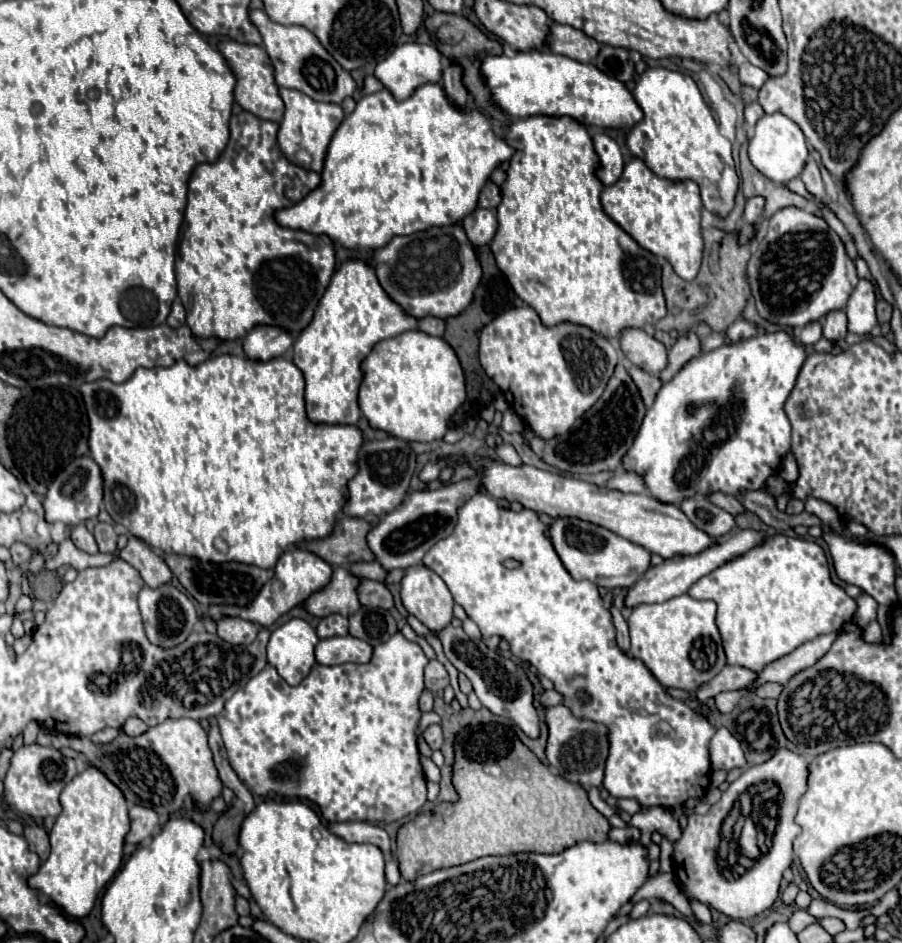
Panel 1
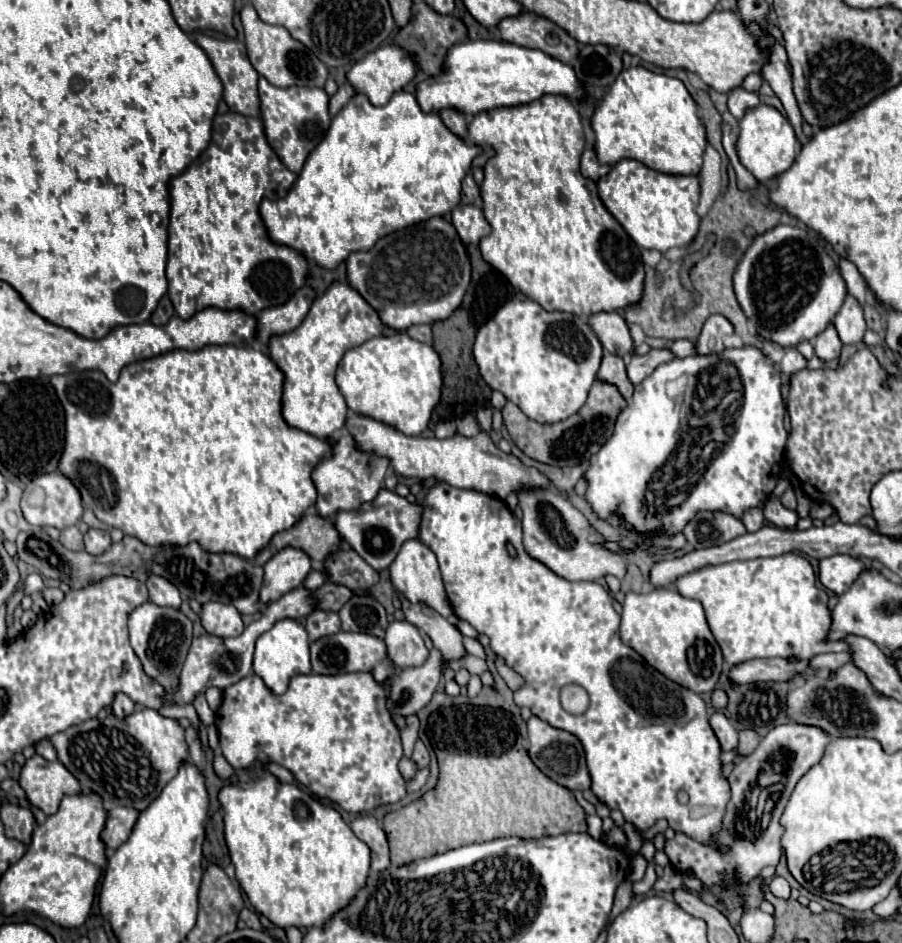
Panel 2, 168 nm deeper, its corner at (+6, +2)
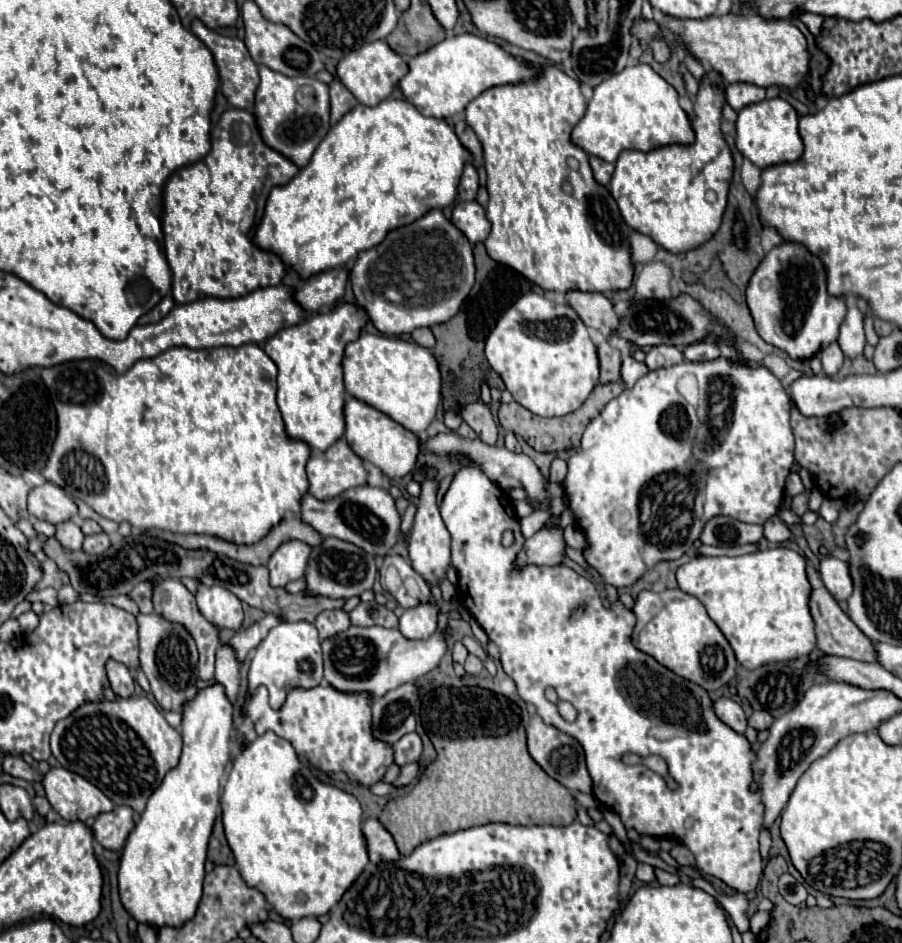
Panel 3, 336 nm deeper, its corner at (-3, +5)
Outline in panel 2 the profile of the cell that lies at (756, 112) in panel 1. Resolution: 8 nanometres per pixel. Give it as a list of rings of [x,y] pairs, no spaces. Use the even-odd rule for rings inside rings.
[[[738,87],[734,91],[728,93],[728,111],[736,117],[736,119],[742,119],[742,113],[750,107],[756,107],[760,101],[758,101],[758,95],[756,93],[750,93],[746,91],[744,87]]]

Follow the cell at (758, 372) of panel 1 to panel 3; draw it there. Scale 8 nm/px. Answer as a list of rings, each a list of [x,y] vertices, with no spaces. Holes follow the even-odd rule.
[[[715,358],[715,360],[707,360],[707,362],[681,362],[663,370],[653,370],[647,376],[643,376],[633,388],[625,388],[625,392],[617,398],[613,398],[605,410],[587,426],[583,438],[581,438],[581,448],[569,458],[569,472],[565,478],[565,492],[567,492],[567,500],[569,506],[575,510],[577,522],[581,526],[581,530],[587,534],[587,542],[589,546],[585,548],[585,558],[587,562],[599,572],[599,576],[603,580],[607,580],[609,584],[613,584],[615,588],[619,586],[631,586],[643,572],[651,570],[657,562],[661,560],[675,560],[681,558],[683,554],[687,554],[695,540],[701,534],[701,528],[707,520],[711,520],[713,516],[731,516],[743,522],[751,522],[751,524],[763,524],[767,518],[775,516],[779,510],[779,502],[783,498],[783,486],[785,486],[785,478],[789,476],[791,464],[793,464],[793,432],[789,426],[789,394],[785,392],[781,380],[765,366],[757,366],[751,368],[745,362],[735,362],[731,358]],[[685,374],[693,374],[697,378],[697,386],[699,386],[699,398],[697,404],[689,404],[683,394],[679,394],[677,386],[679,380]]]

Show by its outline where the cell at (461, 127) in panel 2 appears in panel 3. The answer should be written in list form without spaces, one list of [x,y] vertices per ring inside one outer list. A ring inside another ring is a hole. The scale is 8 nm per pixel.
[[[465,120],[455,122],[455,134],[461,140],[461,144],[475,156],[475,166],[479,166],[483,162],[483,150],[481,150],[481,142],[477,134],[471,130],[471,126],[467,126]]]

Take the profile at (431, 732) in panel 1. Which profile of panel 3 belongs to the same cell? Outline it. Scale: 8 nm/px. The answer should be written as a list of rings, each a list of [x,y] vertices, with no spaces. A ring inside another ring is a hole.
[[[413,762],[413,764],[403,766],[399,778],[397,778],[393,784],[395,784],[395,786],[407,786],[407,784],[411,784],[411,782],[419,776],[419,770],[421,770],[421,764],[419,764],[419,762]]]

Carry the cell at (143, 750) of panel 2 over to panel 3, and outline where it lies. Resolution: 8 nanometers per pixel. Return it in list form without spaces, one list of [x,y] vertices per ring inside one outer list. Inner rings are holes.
[[[133,696],[113,702],[89,702],[75,710],[69,718],[59,720],[51,734],[51,752],[57,758],[59,766],[87,778],[93,786],[103,790],[111,802],[127,804],[139,814],[145,810],[147,798],[159,788],[159,782],[163,782],[167,770],[173,770],[179,764],[181,742],[179,732],[167,724],[165,716],[151,700],[145,696]]]

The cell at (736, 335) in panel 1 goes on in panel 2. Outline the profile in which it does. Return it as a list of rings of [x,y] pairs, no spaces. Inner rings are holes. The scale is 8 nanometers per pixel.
[[[714,315],[708,317],[706,325],[702,327],[698,339],[696,339],[696,353],[698,355],[710,355],[710,353],[722,353],[724,351],[724,337],[732,335],[734,327],[730,325],[730,321],[726,321],[726,317],[722,315]]]

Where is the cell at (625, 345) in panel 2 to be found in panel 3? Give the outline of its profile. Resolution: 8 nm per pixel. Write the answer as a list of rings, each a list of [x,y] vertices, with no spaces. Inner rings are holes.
[[[567,292],[567,300],[589,328],[599,330],[605,338],[611,338],[617,332],[621,320],[613,310],[613,302],[605,294]]]

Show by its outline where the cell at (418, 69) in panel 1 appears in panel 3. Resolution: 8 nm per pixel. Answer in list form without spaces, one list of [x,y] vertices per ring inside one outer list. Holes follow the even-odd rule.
[[[377,40],[371,44],[365,44],[363,48],[347,54],[339,66],[337,66],[337,76],[339,80],[355,94],[355,98],[365,104],[365,106],[377,106],[381,100],[389,98],[391,92],[397,88],[395,82],[407,74],[407,62],[395,54],[385,40]]]

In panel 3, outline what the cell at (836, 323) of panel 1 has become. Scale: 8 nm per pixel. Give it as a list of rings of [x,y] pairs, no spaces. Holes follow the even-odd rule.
[[[831,342],[831,346],[827,346],[819,352],[819,358],[823,362],[823,372],[827,376],[835,378],[837,370],[841,368],[841,364],[845,360],[845,354],[843,354],[843,350],[839,350],[839,342]]]

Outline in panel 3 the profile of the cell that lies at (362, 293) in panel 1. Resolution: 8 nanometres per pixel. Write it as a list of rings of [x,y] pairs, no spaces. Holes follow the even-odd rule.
[[[337,304],[327,312],[311,314],[307,320],[279,330],[263,346],[267,356],[277,364],[277,404],[285,420],[287,434],[305,440],[311,448],[327,450],[345,434],[343,426],[343,352],[349,342],[359,338],[369,322],[359,304]]]

